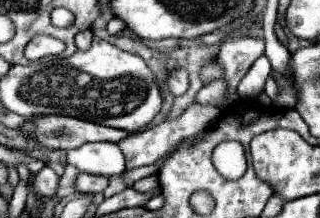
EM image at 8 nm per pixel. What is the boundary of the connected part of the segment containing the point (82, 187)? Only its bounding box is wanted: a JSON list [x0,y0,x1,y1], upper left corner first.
[77,173,109,193]

